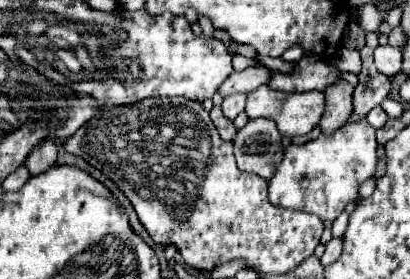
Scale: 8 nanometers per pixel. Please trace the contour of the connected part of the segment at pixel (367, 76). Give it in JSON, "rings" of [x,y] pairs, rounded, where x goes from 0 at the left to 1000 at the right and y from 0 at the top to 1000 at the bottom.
{"rings":[[[905,168],[880,176],[880,211],[885,211],[885,254],[876,262],[876,305],[866,312],[861,333],[861,384],[876,419],[890,419],[910,384],[929,376],[929,362],[949,341],[954,290],[949,276],[929,269],[915,247]]]}

